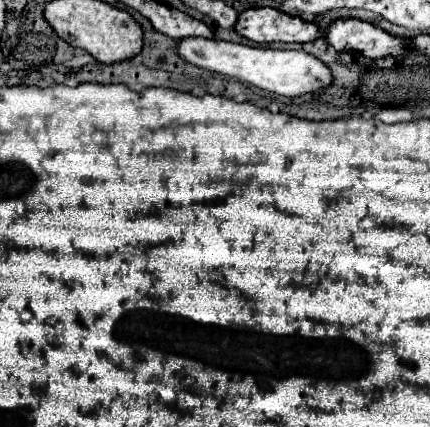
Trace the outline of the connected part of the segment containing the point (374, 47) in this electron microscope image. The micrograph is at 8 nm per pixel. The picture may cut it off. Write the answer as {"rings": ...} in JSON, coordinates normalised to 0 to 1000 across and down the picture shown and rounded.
{"rings":[[[821,40],[774,49],[756,77],[756,96],[779,119],[830,119],[858,138],[947,124],[947,96],[909,87],[891,68]]]}

